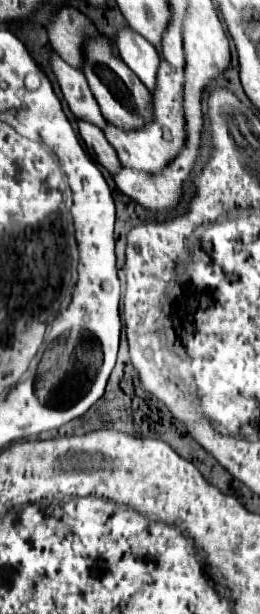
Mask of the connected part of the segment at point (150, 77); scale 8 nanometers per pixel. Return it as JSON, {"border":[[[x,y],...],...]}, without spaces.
{"border":[[[131,28],[119,30],[115,44],[117,44],[121,60],[137,74],[137,78],[147,88],[153,88],[157,80],[157,60],[159,60],[157,50]]]}

